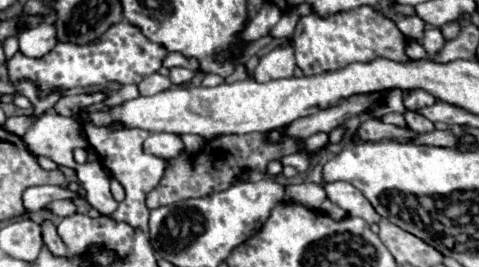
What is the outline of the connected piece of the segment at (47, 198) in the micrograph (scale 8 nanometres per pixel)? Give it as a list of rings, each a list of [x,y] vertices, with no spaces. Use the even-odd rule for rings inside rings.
[[[32,186],[32,188],[26,188],[26,192],[22,196],[22,204],[24,204],[26,212],[38,212],[52,200],[62,200],[62,198],[72,200],[74,196],[76,194],[64,186]]]

